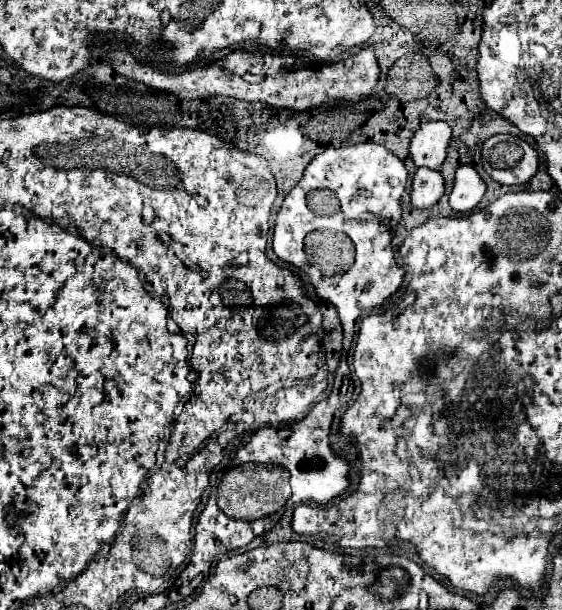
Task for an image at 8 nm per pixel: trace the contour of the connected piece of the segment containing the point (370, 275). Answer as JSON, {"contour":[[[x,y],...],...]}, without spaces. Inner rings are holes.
{"contour":[[[357,143],[341,149],[325,149],[305,169],[303,179],[285,197],[273,235],[273,251],[285,263],[297,267],[309,277],[315,295],[321,301],[331,303],[343,325],[343,351],[353,341],[357,319],[365,313],[379,309],[403,283],[405,269],[397,265],[393,257],[393,229],[401,221],[401,195],[407,185],[407,169],[399,157],[389,153],[383,145]]]}

